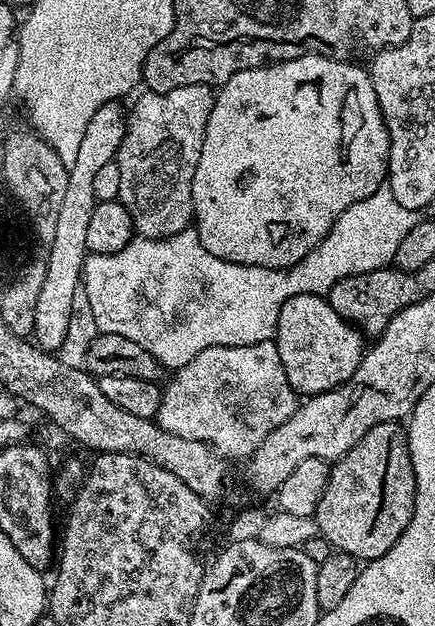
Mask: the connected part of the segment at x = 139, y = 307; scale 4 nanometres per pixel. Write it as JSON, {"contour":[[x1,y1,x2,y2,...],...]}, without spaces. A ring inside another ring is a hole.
{"contour":[[383,188,372,192,372,196,364,196,364,200,356,200,356,204,352,204,352,208,341,214,336,224,332,224,324,240,316,244,316,248,312,248,308,256,304,256,304,260,287,270,245,266,220,260,220,256,212,256,212,252,208,252,204,244,200,244,197,229,187,228,167,238,135,237,133,242,129,242,115,254,87,253,80,282,84,287,84,294,86,290,90,314,101,333,136,340,136,344,152,352,152,356,156,356,163,367,177,368,188,364,188,360,204,352,204,348,247,346,271,341,278,333,280,308,289,298,301,294,326,296,329,295,332,284,348,276,389,267,393,263,396,248,400,248,400,240,404,240,404,236,408,236,408,232,412,232,419,221,419,215,415,211,404,208,404,204,400,204,400,200,392,196,389,188]]}

